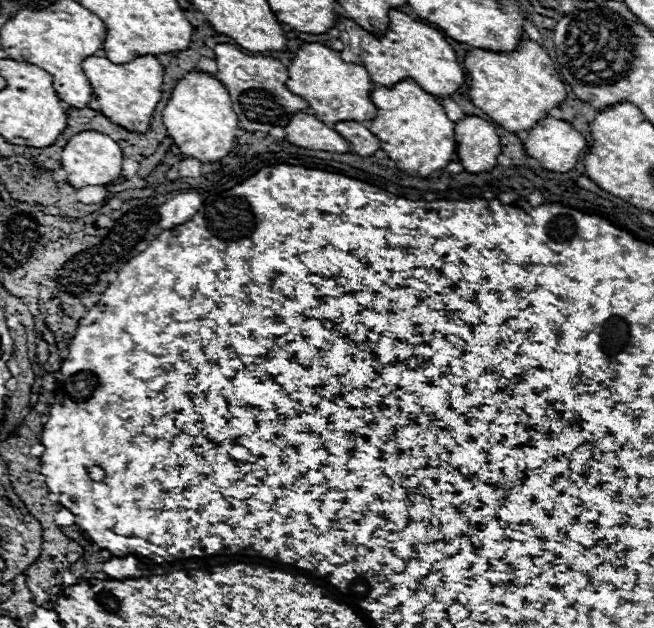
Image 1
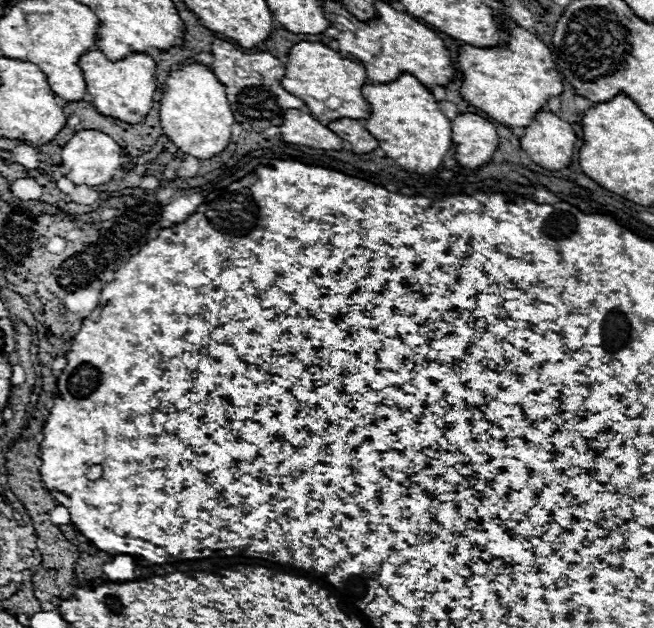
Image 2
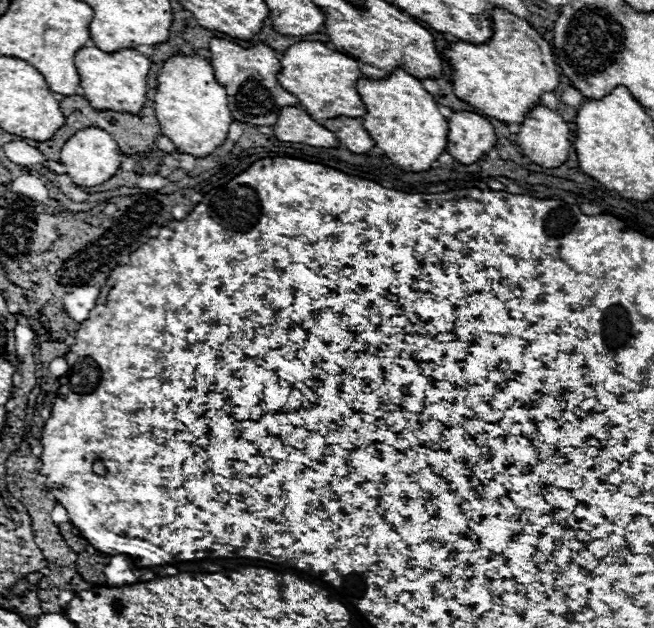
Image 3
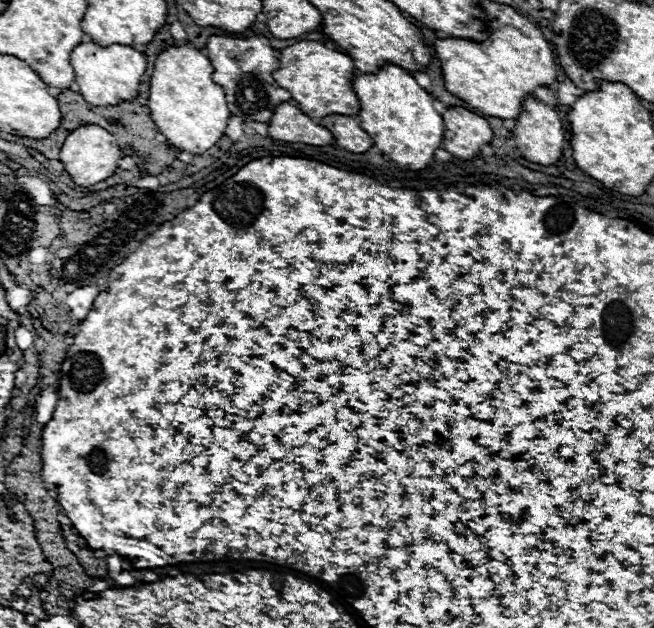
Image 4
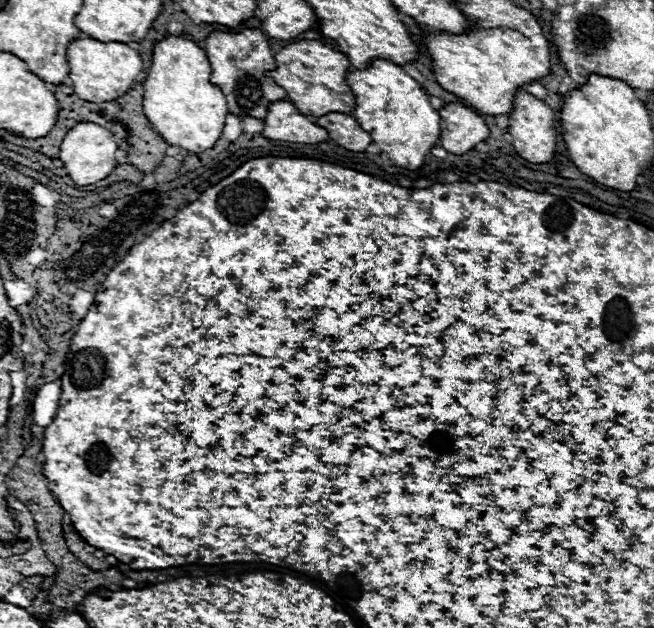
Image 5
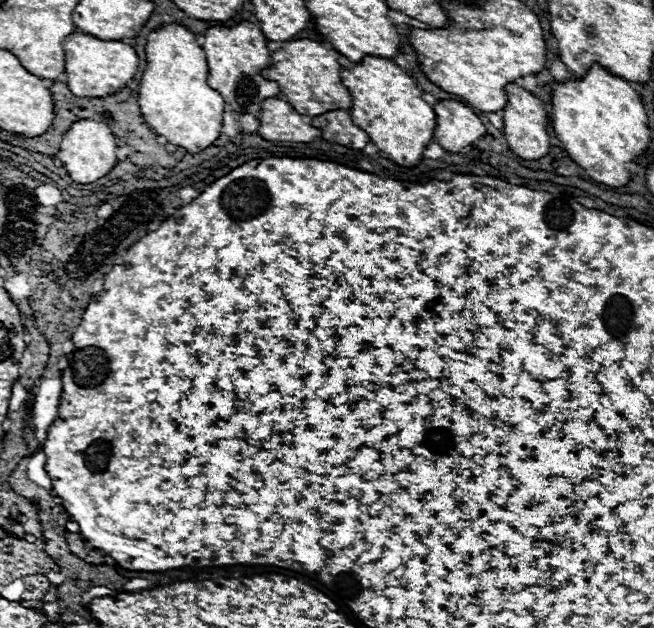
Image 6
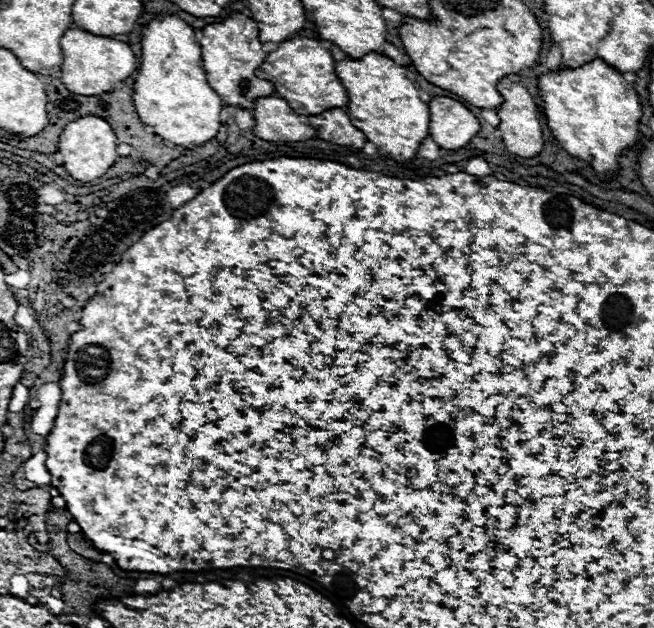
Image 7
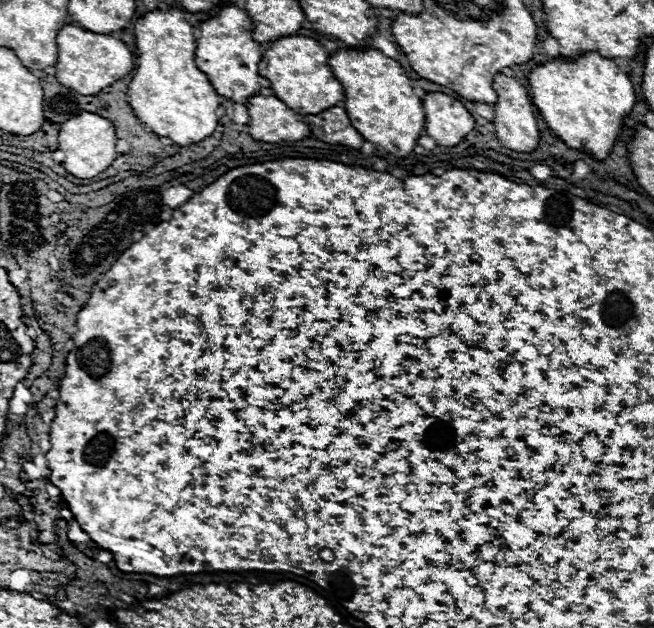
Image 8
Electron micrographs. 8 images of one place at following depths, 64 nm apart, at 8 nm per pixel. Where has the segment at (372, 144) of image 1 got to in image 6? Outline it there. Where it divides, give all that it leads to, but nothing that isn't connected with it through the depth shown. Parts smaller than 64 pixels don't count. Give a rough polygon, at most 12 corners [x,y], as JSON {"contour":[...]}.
{"contour":[[332,110],[314,116],[322,138],[362,150],[370,136],[350,114]]}

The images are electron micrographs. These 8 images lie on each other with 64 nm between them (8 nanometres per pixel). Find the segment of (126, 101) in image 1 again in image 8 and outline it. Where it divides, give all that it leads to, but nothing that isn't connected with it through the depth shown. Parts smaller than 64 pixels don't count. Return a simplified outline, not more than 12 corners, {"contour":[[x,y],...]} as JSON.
{"contour":[[66,24],[56,78],[94,94],[134,70],[122,40]]}

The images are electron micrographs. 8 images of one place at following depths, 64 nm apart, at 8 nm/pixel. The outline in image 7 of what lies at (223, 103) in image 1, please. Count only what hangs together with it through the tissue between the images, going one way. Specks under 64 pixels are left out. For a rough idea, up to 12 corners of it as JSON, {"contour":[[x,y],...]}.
{"contour":[[192,26],[142,28],[134,106],[190,150],[222,126]]}

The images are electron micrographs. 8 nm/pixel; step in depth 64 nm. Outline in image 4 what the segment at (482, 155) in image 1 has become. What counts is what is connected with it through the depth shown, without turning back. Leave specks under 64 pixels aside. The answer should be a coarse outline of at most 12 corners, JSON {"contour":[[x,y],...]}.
{"contour":[[448,108],[442,148],[472,160],[494,138],[488,120]]}

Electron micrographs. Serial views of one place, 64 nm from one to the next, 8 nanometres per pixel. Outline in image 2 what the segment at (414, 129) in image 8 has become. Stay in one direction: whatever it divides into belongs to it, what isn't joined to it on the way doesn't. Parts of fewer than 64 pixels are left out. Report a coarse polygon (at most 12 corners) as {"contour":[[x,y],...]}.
{"contour":[[414,76],[366,84],[366,130],[402,170],[428,174],[450,120]]}

